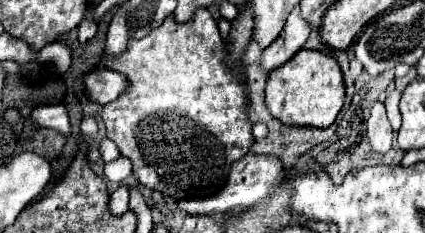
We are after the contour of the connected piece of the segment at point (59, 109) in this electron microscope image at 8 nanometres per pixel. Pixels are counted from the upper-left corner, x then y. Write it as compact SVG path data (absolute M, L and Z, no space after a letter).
M54 104L54 106L38 106L30 112L30 120L38 128L54 128L62 134L70 134L70 118L68 118L68 108L64 104Z

